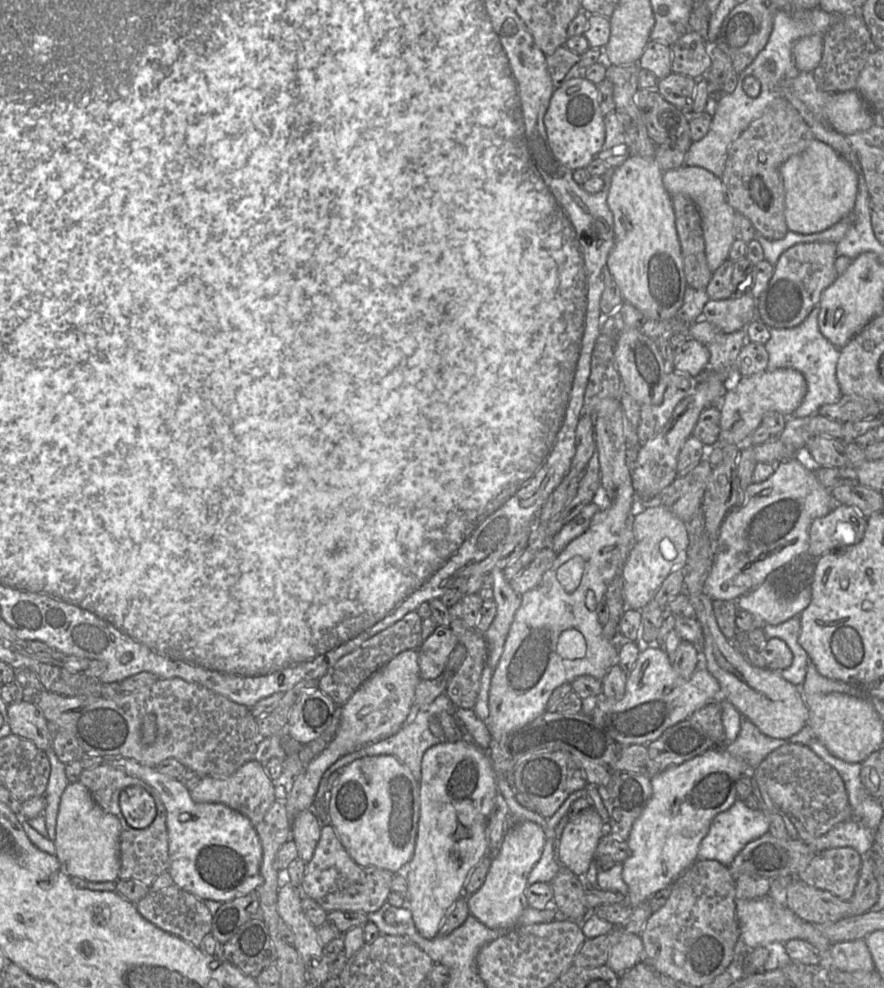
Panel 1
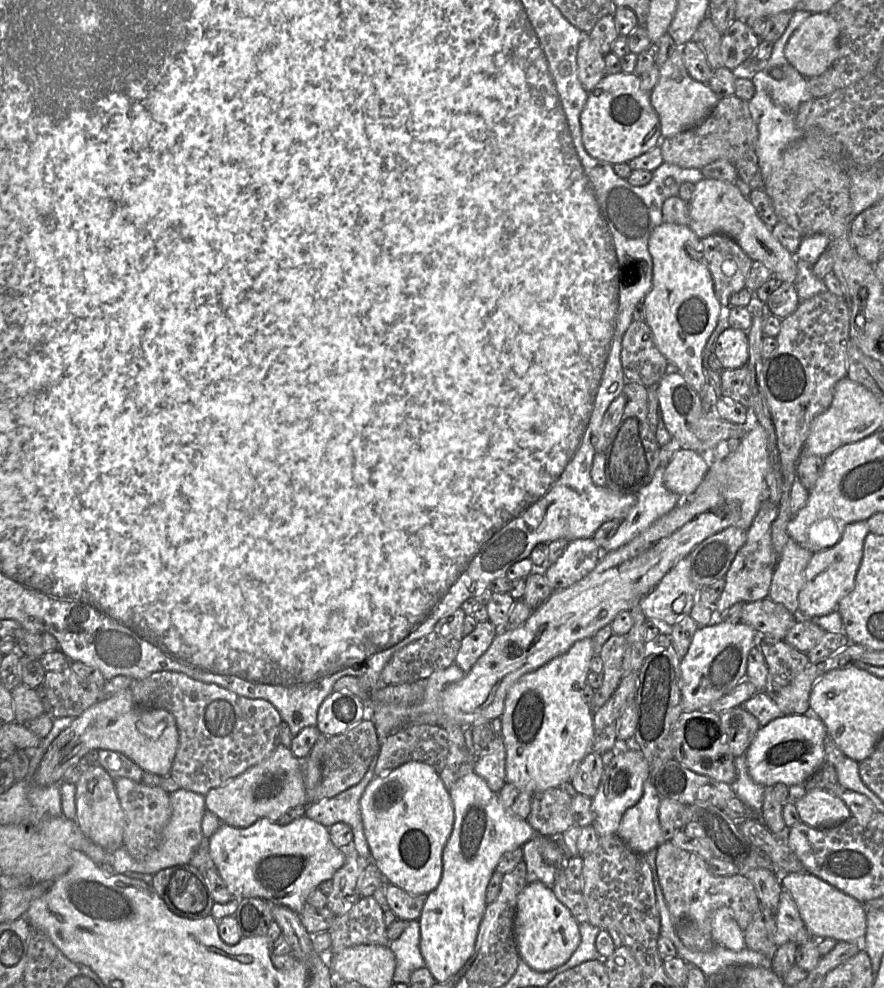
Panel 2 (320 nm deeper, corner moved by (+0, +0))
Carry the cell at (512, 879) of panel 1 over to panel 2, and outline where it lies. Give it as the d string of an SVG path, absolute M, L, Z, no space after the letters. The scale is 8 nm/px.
M539 881L528 883L517 898L514 934L520 958L539 972L565 964L581 942L579 923L556 898L553 890Z

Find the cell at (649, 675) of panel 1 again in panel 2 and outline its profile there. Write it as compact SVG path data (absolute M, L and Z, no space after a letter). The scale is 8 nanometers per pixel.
M743 623L708 624L694 634L686 655L680 661L680 690L684 713L709 710L709 707L730 692L747 676L747 660L751 648L757 645L759 634Z

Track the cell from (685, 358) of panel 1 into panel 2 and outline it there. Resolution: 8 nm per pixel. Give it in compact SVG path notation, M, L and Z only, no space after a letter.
M728 327L717 338L715 354L724 369L738 369L747 364L749 341L747 332Z

